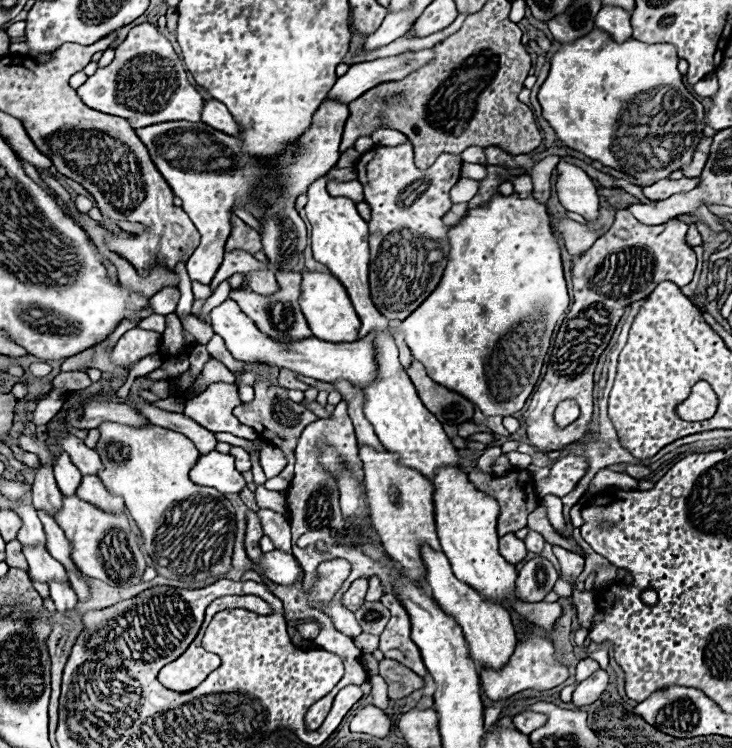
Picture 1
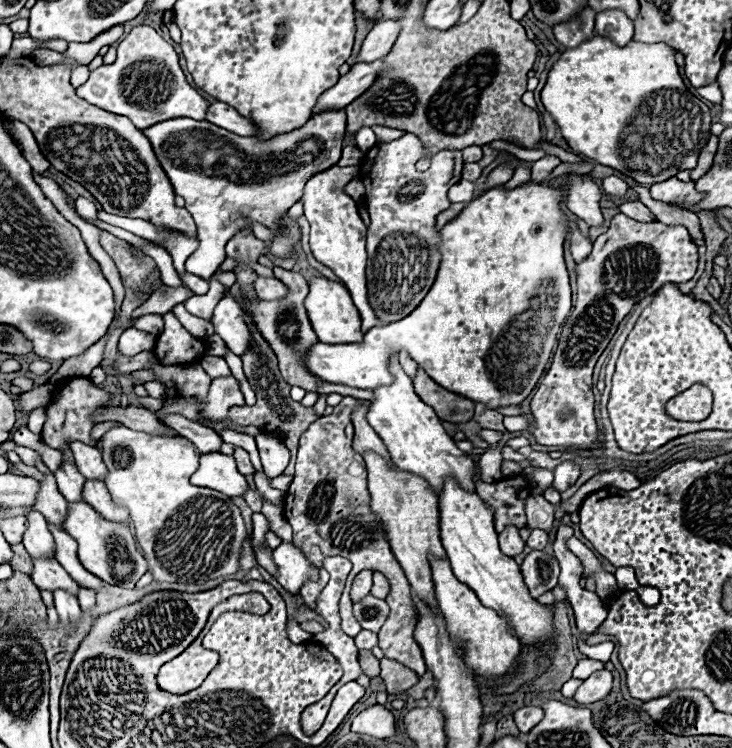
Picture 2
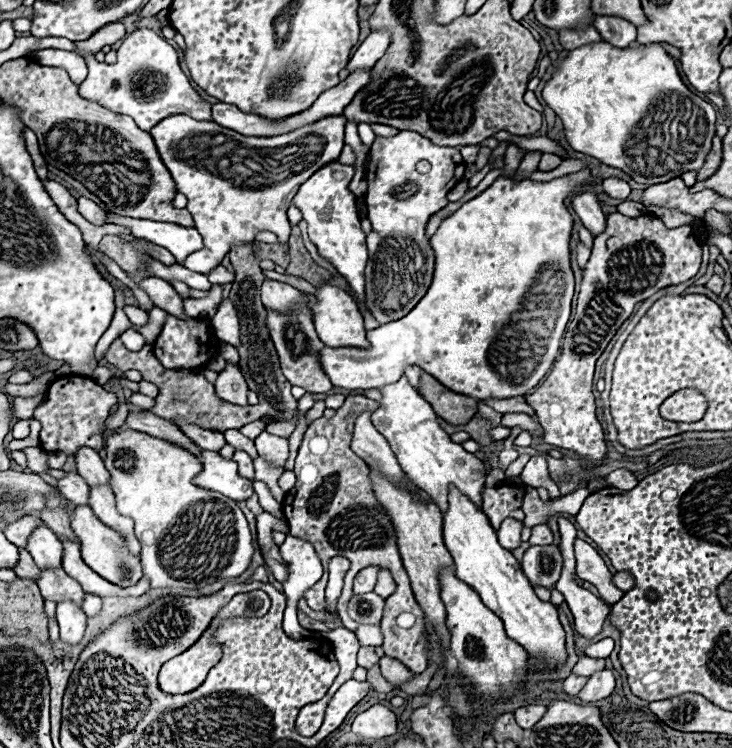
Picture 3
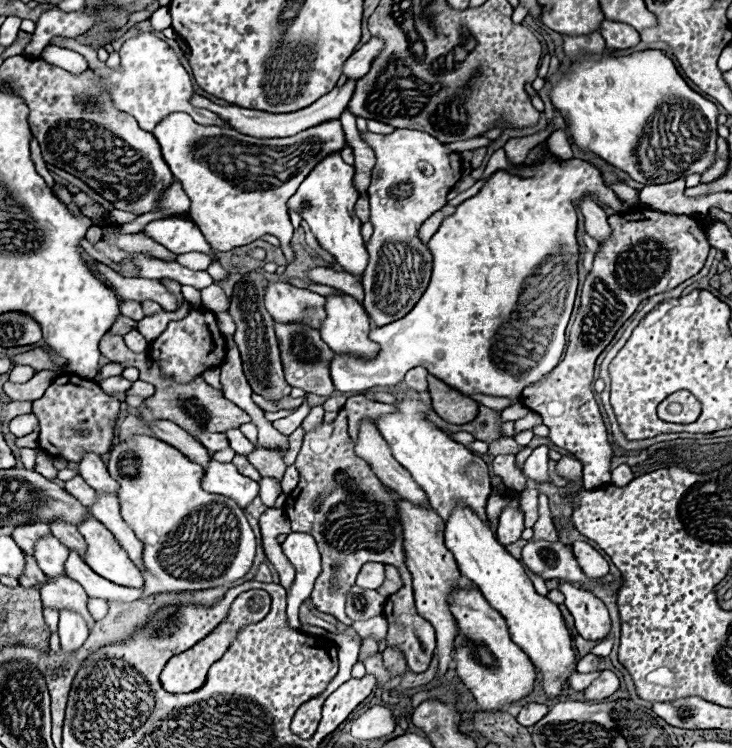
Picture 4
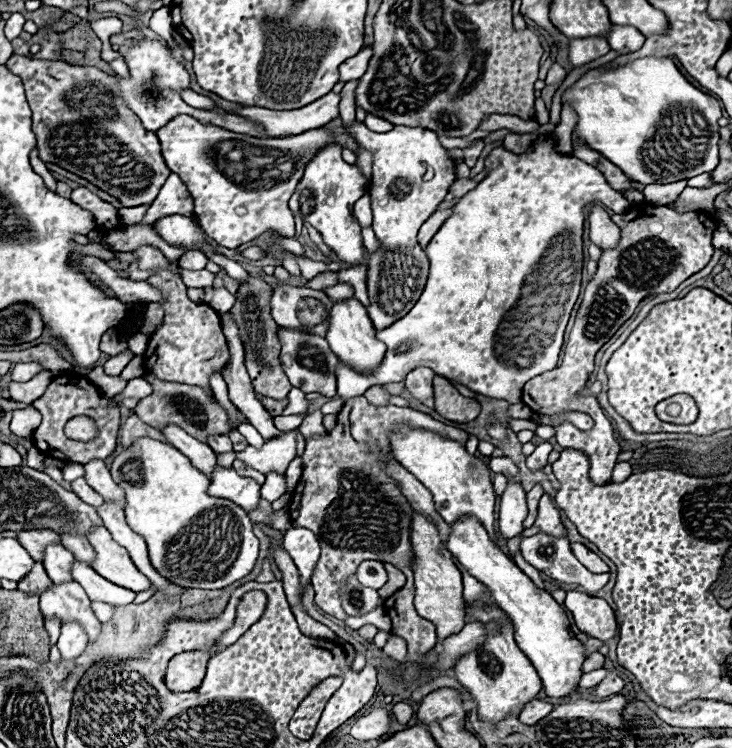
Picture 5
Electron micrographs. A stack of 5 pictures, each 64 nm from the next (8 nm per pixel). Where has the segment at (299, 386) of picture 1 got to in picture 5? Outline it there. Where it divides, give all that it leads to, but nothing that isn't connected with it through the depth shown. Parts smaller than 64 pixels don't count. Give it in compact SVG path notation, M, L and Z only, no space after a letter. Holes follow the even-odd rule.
M280 330L280 362L292 386L300 388L302 392L320 392L324 396L336 396L336 368L340 364L338 356L330 350L328 342L320 336L312 336L308 332L294 332L294 330Z

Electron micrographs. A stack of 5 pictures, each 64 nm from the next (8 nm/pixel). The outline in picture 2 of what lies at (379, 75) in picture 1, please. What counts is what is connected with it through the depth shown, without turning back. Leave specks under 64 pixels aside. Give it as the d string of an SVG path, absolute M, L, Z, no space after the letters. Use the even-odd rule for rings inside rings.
M382 60L374 64L354 64L346 76L340 76L336 86L322 92L312 116L316 116L318 112L346 108L346 104L356 100L360 92L366 92L366 88L374 84L380 70L382 70Z

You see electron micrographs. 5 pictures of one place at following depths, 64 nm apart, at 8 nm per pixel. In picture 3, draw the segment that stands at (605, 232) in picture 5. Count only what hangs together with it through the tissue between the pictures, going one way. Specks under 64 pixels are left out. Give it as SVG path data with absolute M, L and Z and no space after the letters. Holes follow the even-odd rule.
M582 188L582 192L578 192L572 198L572 208L576 210L576 214L580 216L580 220L584 222L584 226L594 234L602 234L606 230L606 216L600 208L600 202L596 198L596 190L594 188Z

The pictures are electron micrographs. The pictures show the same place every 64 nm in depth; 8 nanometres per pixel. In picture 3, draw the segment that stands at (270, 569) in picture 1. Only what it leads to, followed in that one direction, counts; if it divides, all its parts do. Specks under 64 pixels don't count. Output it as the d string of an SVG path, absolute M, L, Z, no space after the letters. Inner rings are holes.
M286 536L286 542L280 544L282 558L288 564L290 578L284 582L284 592L288 596L288 606L284 614L284 630L294 638L308 638L310 632L298 624L298 602L304 598L308 588L312 588L322 578L322 562L314 546L302 538Z

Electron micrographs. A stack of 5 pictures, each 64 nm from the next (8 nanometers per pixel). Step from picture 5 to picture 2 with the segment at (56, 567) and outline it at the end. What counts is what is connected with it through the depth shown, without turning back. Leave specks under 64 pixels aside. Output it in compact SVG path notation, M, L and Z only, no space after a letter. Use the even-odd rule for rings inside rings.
M28 510L30 526L22 538L22 544L34 558L54 558L54 538L48 530L48 522L36 510Z

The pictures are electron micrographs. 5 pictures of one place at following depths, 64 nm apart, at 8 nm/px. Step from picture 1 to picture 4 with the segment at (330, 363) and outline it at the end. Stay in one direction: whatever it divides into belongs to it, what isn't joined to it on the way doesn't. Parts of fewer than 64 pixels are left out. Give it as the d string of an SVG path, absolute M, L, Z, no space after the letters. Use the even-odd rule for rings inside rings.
M542 154L540 160L536 160L532 164L532 168L530 166L524 166L524 168L532 170L534 176L522 178L522 176L516 176L508 170L496 170L476 196L464 200L456 208L456 212L442 222L438 232L428 242L428 248L434 256L434 262L432 262L432 278L430 278L430 284L428 284L426 292L422 294L418 304L412 308L412 312L408 312L402 320L394 320L392 324L386 324L382 328L374 328L370 332L370 338L382 346L380 354L374 360L364 362L364 360L358 360L356 356L342 356L342 354L334 356L334 360L330 364L330 372L332 372L332 380L334 380L334 386L336 386L338 392L362 394L362 392L366 392L374 386L396 386L398 382L404 380L404 374L408 370L412 370L414 366L424 366L430 374L438 376L448 386L454 386L454 390L458 390L458 392L486 394L486 396L500 396L500 398L520 398L522 390L528 384L532 384L542 374L546 374L546 372L550 372L552 368L558 366L562 350L564 350L564 340L566 340L564 330L566 330L566 324L570 320L570 312L572 312L574 298L576 298L576 292L578 292L578 256L580 256L580 250L578 250L578 240L576 240L576 230L578 230L576 204L584 196L596 194L596 198L602 204L610 206L616 212L622 212L624 202L604 184L602 174L592 164L588 164L584 160L576 160L576 158L572 158L572 160L550 160L550 158L546 158L546 154ZM220 312L220 314L216 314L216 316L218 316L218 328L220 328L220 332L222 332L224 336L234 334L236 326L234 326L234 322L232 322L230 314L228 314L228 312Z

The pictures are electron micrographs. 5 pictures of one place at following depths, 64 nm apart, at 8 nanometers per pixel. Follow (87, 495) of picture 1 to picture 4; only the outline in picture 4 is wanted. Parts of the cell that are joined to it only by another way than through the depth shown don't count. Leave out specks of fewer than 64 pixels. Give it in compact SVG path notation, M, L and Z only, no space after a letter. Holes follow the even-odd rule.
M98 494L98 504L90 506L94 518L98 518L112 534L114 538L122 544L122 548L128 552L128 556L134 560L134 564L144 570L142 564L142 542L134 536L132 528L122 520L120 516L120 504L116 496L110 494Z

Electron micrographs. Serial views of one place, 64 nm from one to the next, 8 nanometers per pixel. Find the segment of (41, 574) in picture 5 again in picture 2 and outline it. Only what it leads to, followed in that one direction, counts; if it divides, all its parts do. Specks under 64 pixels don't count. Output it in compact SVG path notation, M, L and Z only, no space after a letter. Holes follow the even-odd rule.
M14 544L14 546L12 546L12 550L14 550L14 558L12 558L10 566L12 566L14 570L18 570L18 572L30 574L30 572L34 570L30 554L24 550L24 546L22 546L22 544Z

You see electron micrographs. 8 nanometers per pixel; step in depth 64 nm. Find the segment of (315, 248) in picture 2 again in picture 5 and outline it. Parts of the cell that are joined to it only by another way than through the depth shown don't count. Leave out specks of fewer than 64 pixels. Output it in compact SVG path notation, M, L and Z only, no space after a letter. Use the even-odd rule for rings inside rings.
M326 144L322 146L314 158L306 164L304 176L298 182L292 198L290 208L294 214L302 214L304 222L312 224L324 238L324 242L334 250L342 262L356 266L362 262L362 236L360 224L352 214L354 202L362 198L368 190L368 178L356 164L348 164L342 160L342 146L340 144Z

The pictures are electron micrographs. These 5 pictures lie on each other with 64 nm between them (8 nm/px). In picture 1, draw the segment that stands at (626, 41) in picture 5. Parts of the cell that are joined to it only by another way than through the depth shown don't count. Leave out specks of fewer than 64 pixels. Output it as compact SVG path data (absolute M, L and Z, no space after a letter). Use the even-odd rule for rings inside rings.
M600 8L596 16L596 28L610 34L616 42L624 42L632 38L630 14L622 8Z

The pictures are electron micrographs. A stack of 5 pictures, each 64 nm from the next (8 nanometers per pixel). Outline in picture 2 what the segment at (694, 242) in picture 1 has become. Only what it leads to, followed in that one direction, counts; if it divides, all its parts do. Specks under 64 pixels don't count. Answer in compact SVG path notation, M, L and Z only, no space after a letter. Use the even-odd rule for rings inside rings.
M638 186L636 192L640 196L640 202L644 202L652 210L652 214L656 216L659 222L666 225L686 226L690 230L692 240L698 246L704 246L704 236L702 236L702 230L700 230L700 224L698 224L697 214L682 210L678 206L668 206L668 204L652 200L650 194L648 194L648 188L644 188L644 186Z

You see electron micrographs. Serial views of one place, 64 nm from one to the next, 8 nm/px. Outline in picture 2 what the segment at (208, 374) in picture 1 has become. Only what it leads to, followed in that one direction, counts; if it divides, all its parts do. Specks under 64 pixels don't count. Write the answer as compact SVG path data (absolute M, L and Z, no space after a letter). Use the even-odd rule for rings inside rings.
M206 356L206 360L200 360L202 368L210 374L210 378L218 378L218 376L228 376L230 368L226 364L224 358L220 356Z

